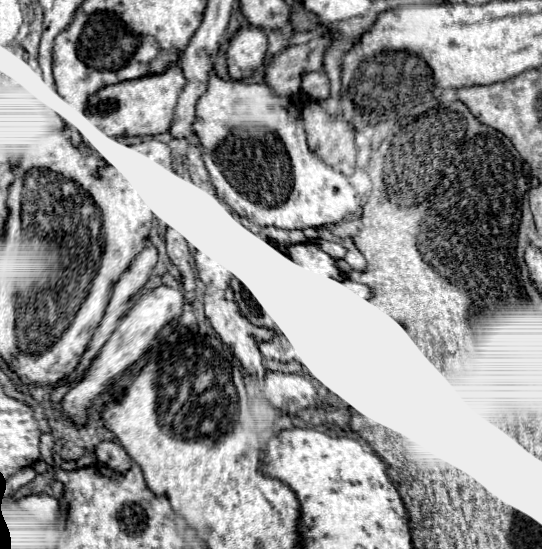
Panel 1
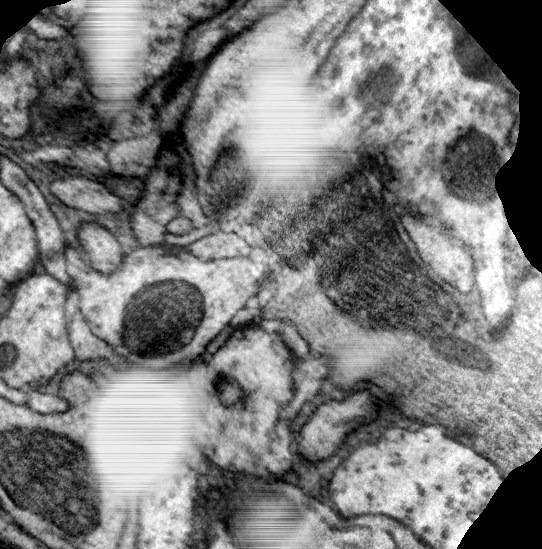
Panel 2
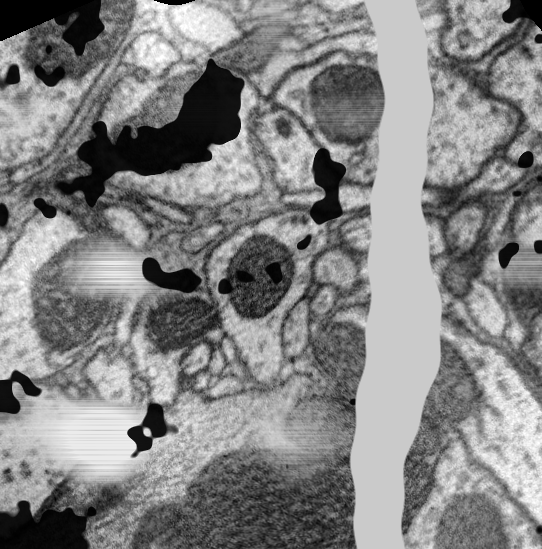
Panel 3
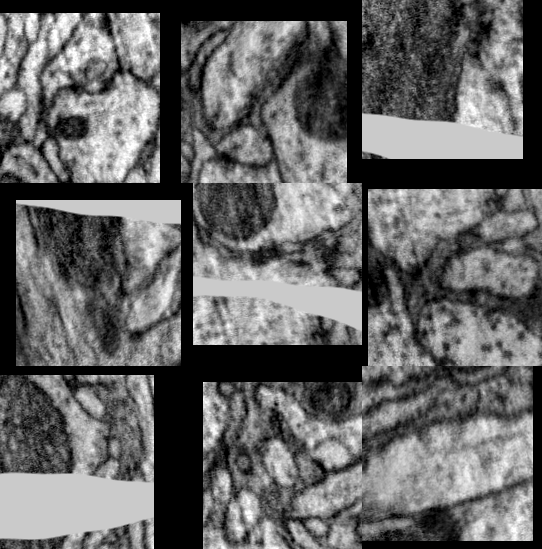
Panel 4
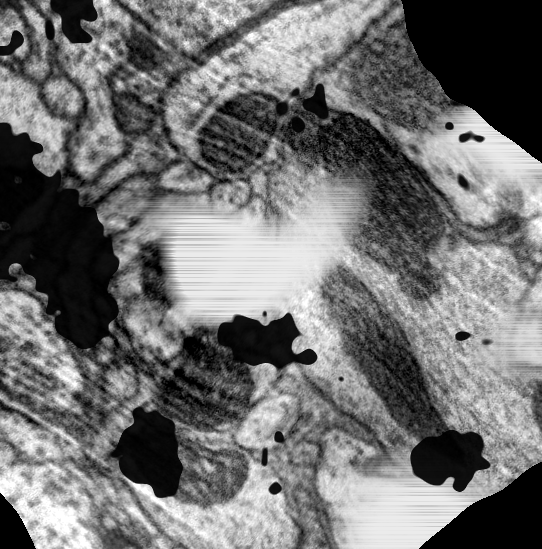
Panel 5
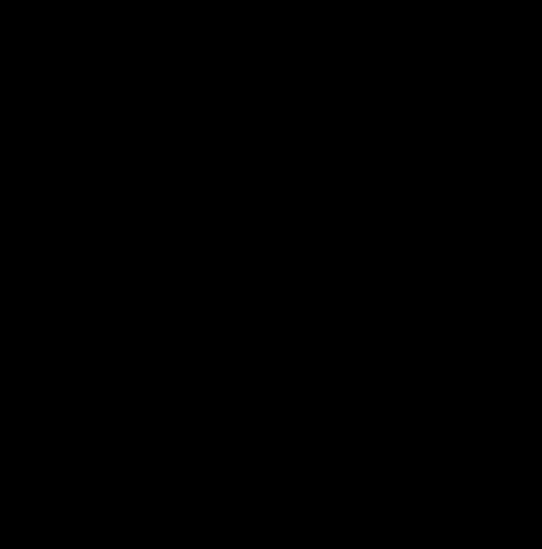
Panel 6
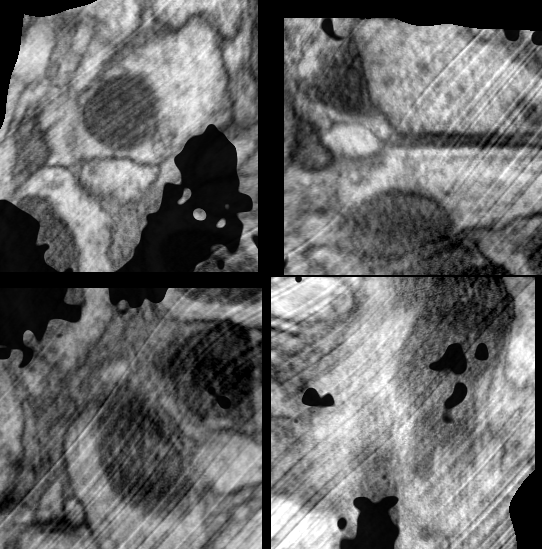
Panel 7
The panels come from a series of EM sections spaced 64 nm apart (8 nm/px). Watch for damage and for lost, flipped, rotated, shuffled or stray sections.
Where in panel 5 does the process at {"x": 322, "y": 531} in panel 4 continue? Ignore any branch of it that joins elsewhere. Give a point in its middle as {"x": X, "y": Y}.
{"x": 185, "y": 176}

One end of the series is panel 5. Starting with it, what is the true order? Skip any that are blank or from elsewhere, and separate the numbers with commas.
5, 7, 3, 1, 2, 4

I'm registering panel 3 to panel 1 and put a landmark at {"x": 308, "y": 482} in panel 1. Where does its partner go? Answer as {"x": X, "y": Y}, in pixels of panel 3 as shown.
{"x": 25, "y": 426}

